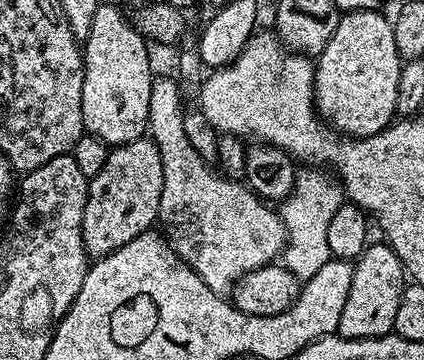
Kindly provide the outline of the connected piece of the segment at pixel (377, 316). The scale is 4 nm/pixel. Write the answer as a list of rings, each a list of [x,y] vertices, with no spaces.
[[[366,244],[365,250],[357,258],[353,267],[351,291],[347,294],[343,315],[335,318],[336,332],[347,339],[390,336],[393,333],[395,314],[399,312],[399,303],[407,284],[405,264],[399,259],[392,245],[373,244]]]

